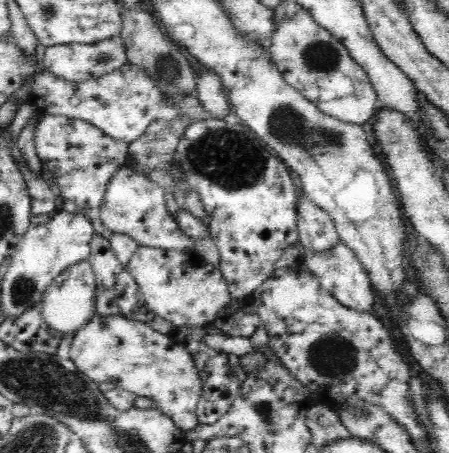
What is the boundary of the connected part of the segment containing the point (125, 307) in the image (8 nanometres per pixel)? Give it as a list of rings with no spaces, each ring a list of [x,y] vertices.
[[[127,269],[116,279],[115,295],[120,313],[127,319],[149,323],[156,316],[156,313],[147,307],[138,283]]]

